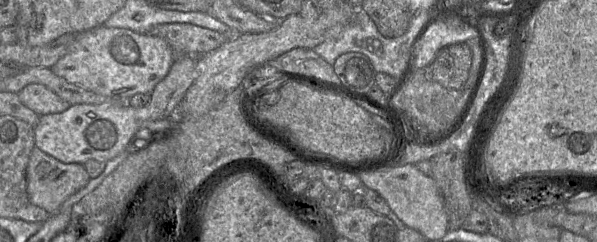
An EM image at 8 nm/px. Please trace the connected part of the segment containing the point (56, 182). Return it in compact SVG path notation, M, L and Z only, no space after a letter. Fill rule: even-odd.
M34 147L27 167L27 193L30 201L50 214L59 211L69 196L86 186L90 177L80 163L63 163Z

